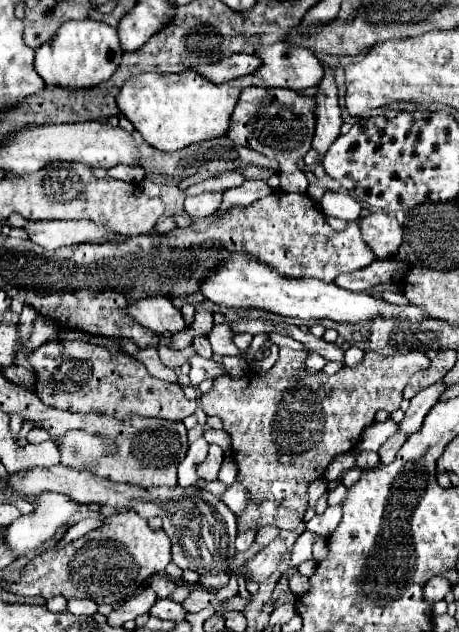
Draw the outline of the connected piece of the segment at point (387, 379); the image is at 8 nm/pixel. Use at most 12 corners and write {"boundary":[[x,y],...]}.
{"boundary":[[281,349],[201,397],[231,435],[237,529],[295,529],[307,485],[399,409],[421,351],[335,375]]}

